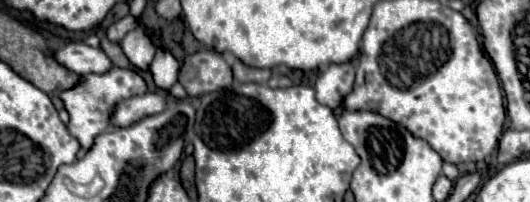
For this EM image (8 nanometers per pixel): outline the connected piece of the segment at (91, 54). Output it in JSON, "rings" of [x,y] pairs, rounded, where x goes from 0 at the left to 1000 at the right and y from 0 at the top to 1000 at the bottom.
{"rings":[[[132,208],[121,238],[102,257],[102,287],[121,317],[128,347],[162,376],[162,366],[196,366],[215,337],[211,297],[192,238],[174,238],[155,208]]]}

